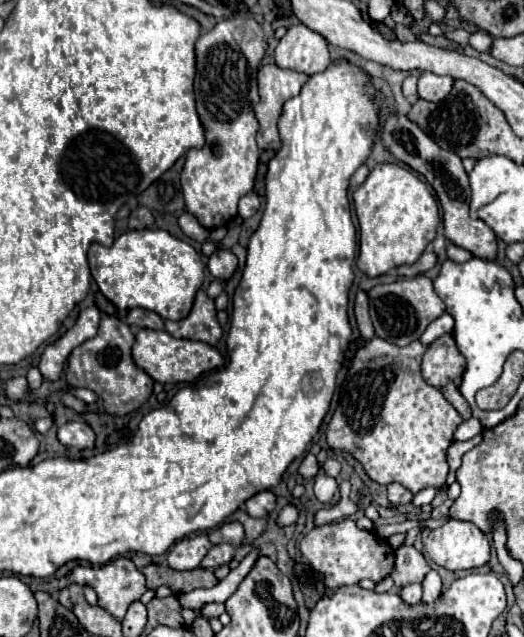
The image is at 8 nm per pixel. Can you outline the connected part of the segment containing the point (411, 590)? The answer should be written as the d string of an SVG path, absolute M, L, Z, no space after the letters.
M407 585L401 589L401 599L407 605L417 605L421 601L421 585Z

